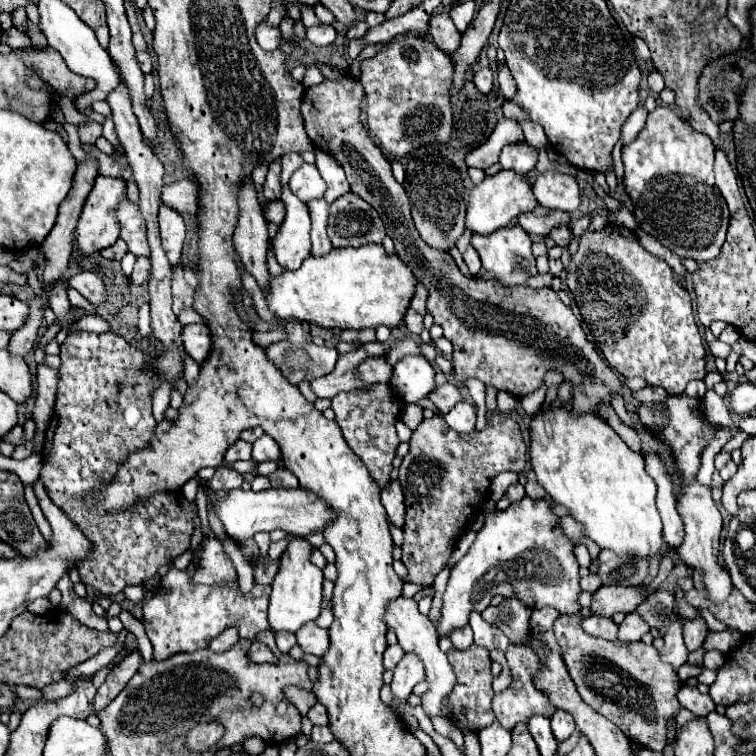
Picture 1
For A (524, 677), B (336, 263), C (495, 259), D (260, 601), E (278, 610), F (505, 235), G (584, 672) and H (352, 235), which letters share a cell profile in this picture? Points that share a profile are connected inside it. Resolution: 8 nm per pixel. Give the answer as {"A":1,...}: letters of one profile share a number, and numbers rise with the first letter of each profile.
{"A":1,"B":2,"C":3,"D":4,"E":5,"F":3,"G":6,"H":7}

